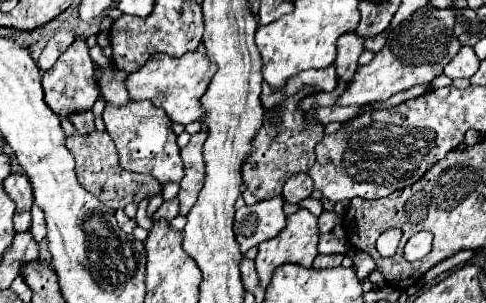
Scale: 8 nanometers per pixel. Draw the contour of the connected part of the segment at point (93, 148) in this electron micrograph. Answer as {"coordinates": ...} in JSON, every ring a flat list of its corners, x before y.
{"coordinates":[[94,130,88,134,74,132,72,136,66,136,66,148,72,152,76,160,76,176,84,190,94,194,104,206,116,210,124,208,126,204,140,204,144,198,152,198,156,194,162,194,162,184,150,176,130,174,118,166,118,156,114,150,112,138,104,130]]}

